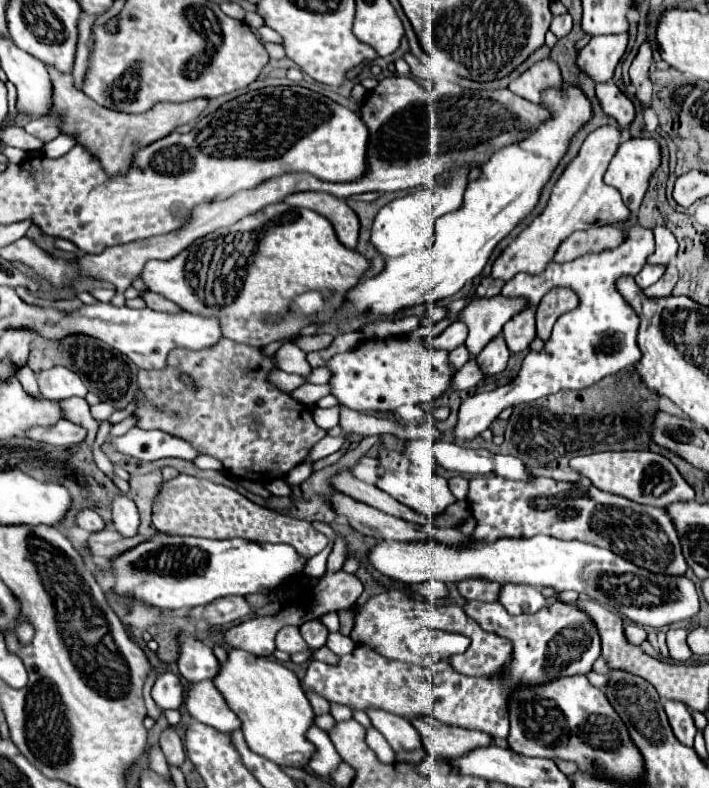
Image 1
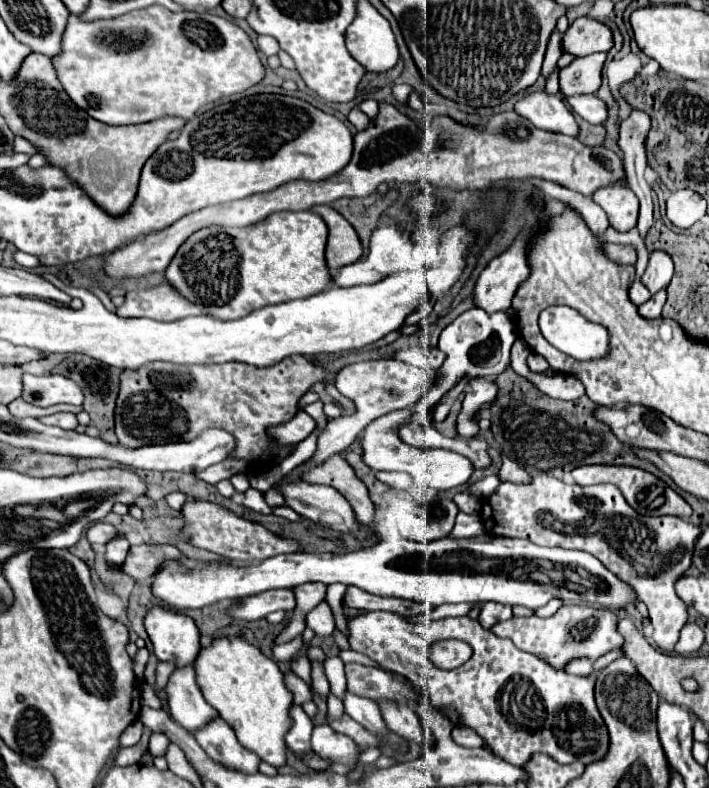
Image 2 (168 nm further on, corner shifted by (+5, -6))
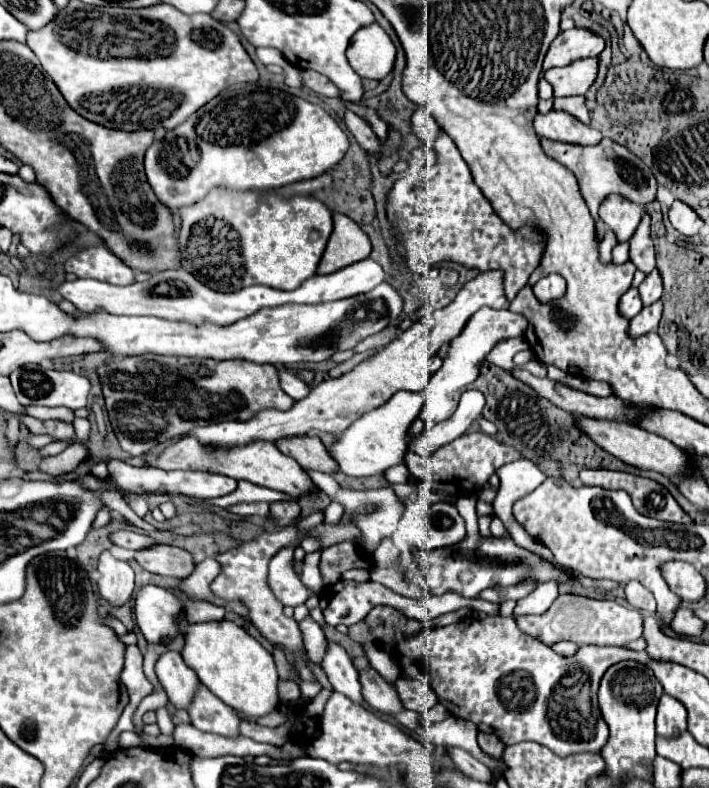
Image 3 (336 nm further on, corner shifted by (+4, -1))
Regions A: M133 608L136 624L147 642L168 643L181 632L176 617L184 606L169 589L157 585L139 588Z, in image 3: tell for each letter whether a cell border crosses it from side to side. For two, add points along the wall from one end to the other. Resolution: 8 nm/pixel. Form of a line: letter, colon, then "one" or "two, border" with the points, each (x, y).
A: one

